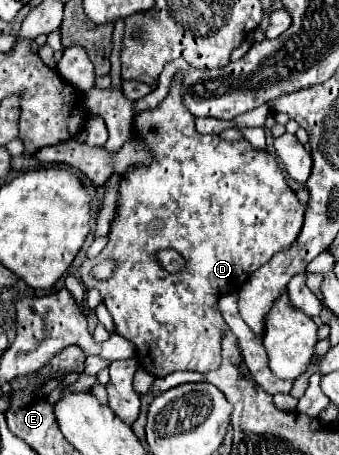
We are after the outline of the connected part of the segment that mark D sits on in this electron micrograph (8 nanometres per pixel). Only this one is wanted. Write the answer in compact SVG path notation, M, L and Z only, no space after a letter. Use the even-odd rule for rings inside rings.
M174 84L158 108L138 114L134 130L154 154L154 162L122 176L118 208L110 224L110 240L96 258L84 260L80 266L82 286L100 292L104 306L114 318L116 334L136 346L136 360L156 378L164 378L176 370L204 374L220 366L220 340L230 328L218 310L218 298L228 292L238 292L254 270L264 266L274 254L286 250L286 246L292 246L308 208L286 184L274 156L254 150L246 140L222 140L220 136L198 134L194 116L182 104L180 94L180 84ZM162 248L172 248L184 256L188 264L184 272L168 274L162 270L154 258ZM102 260L118 262L114 276L106 282L98 282L90 276L90 266Z

